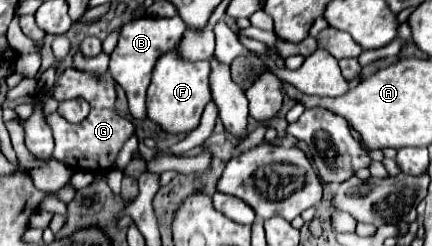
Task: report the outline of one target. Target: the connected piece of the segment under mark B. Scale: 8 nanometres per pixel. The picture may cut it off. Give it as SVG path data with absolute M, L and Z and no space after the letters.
M143 16L143 18L135 18L127 22L125 26L121 26L119 42L111 54L109 74L113 76L115 82L119 82L125 88L127 98L129 98L129 112L133 118L137 120L145 118L145 92L151 80L153 66L163 52L169 52L181 40L183 32L185 32L185 24L183 20L179 20L179 16L173 16L173 18Z

